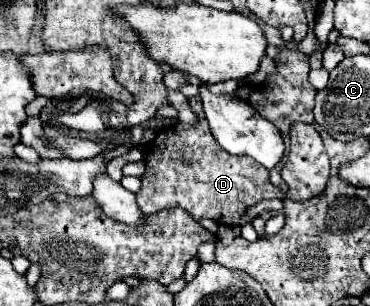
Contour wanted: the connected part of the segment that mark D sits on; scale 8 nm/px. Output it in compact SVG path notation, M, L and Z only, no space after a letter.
M189 98L189 102L193 104L193 110L197 110L197 116L201 116L201 122L197 126L181 126L181 122L177 122L171 128L163 128L145 150L147 170L141 176L143 188L137 194L141 210L145 210L145 214L155 214L165 208L181 206L189 210L195 220L211 218L217 224L235 226L245 210L259 200L285 200L287 196L269 182L267 168L261 168L253 158L233 156L217 146L217 140L203 120L199 98Z

